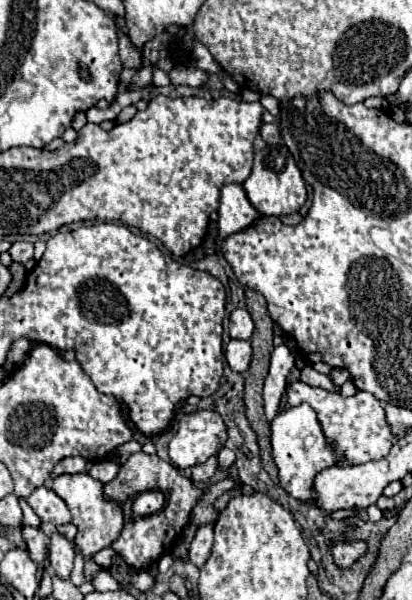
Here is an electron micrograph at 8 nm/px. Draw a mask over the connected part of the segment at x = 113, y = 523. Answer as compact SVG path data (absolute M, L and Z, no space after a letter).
M77 473L77 475L59 475L57 479L51 481L51 489L67 503L71 515L73 515L73 525L77 527L77 537L75 543L79 545L79 549L85 555L85 579L91 581L93 575L97 571L101 571L101 567L97 563L91 561L91 555L103 547L111 547L111 543L119 537L123 523L125 523L125 515L121 511L121 507L113 501L107 501L103 497L103 483L93 479L89 473Z

